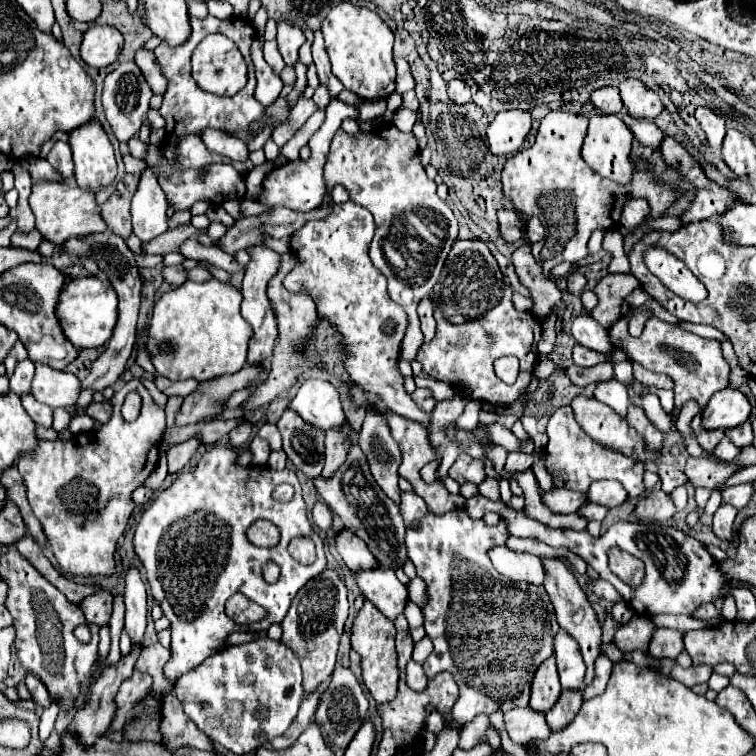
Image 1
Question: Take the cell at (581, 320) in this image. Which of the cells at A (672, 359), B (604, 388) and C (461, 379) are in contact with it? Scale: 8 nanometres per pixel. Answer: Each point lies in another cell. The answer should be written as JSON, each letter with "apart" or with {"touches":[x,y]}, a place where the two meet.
{"A":{"touches":[610,340]},"B":"apart","C":"apart"}

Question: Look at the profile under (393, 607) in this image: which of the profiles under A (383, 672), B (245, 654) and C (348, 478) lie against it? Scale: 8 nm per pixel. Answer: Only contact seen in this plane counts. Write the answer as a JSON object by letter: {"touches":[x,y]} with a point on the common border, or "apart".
{"A":{"touches":[378,610]},"B":"apart","C":{"touches":[387,566]}}

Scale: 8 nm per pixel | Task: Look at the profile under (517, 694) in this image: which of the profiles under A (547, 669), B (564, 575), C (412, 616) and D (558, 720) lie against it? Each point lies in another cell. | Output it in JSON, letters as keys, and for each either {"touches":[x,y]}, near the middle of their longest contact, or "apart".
{"A":{"touches":[534,676]},"B":{"touches":[552,605]},"C":{"touches":[423,617]},"D":"apart"}

